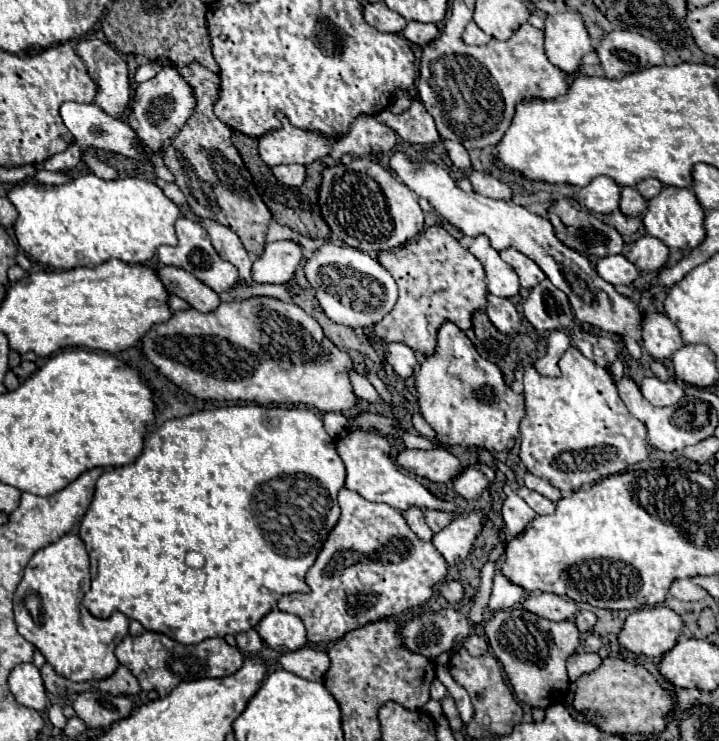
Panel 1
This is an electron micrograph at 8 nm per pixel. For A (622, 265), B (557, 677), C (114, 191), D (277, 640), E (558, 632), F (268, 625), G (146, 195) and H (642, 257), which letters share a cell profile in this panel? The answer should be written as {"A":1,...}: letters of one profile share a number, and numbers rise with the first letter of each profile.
{"A":1,"B":2,"C":3,"D":4,"E":2,"F":4,"G":3,"H":5}

